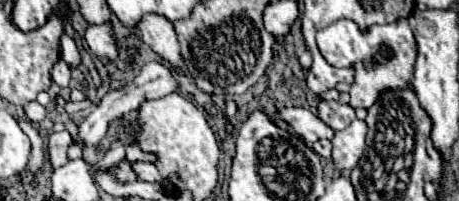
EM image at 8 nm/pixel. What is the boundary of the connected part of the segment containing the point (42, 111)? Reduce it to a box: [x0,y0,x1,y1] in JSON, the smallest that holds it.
[24,100,46,124]

